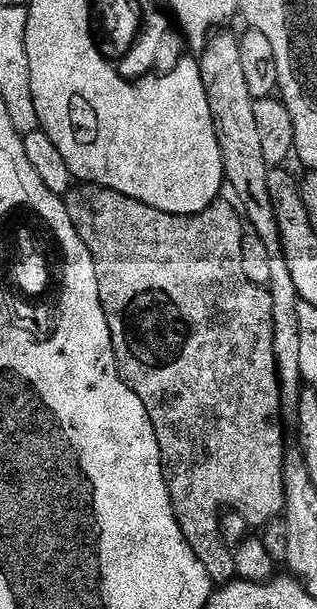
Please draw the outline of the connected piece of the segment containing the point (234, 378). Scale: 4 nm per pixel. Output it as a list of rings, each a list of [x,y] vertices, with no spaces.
[[[78,184],[65,195],[68,216],[72,216],[72,224],[84,240],[88,252],[92,252],[92,260],[96,264],[96,276],[100,284],[100,300],[104,308],[104,316],[108,320],[108,328],[112,332],[112,348],[118,361],[118,376],[144,404],[148,416],[152,420],[152,428],[156,432],[158,447],[162,453],[162,464],[170,483],[170,499],[173,514],[176,516],[180,530],[195,552],[196,558],[205,566],[211,583],[218,586],[233,581],[237,574],[233,553],[224,544],[220,534],[219,520],[225,512],[233,512],[244,516],[251,528],[265,528],[270,522],[281,519],[286,509],[284,496],[284,476],[282,469],[286,466],[288,445],[282,440],[282,393],[278,387],[278,369],[276,368],[276,352],[274,351],[274,321],[272,320],[272,296],[264,286],[252,284],[248,276],[244,276],[244,260],[240,260],[242,251],[242,235],[244,219],[236,209],[233,201],[219,200],[213,202],[204,212],[199,214],[169,214],[160,212],[148,204],[140,204],[140,200],[132,200],[120,192],[112,192],[103,186]]]

